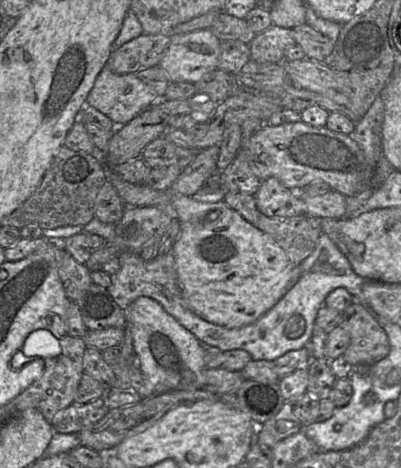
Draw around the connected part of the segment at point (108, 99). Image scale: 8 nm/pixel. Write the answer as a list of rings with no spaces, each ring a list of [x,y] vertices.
[[[105,64],[85,104],[108,116],[115,125],[124,125],[161,98],[136,73],[116,74]]]

